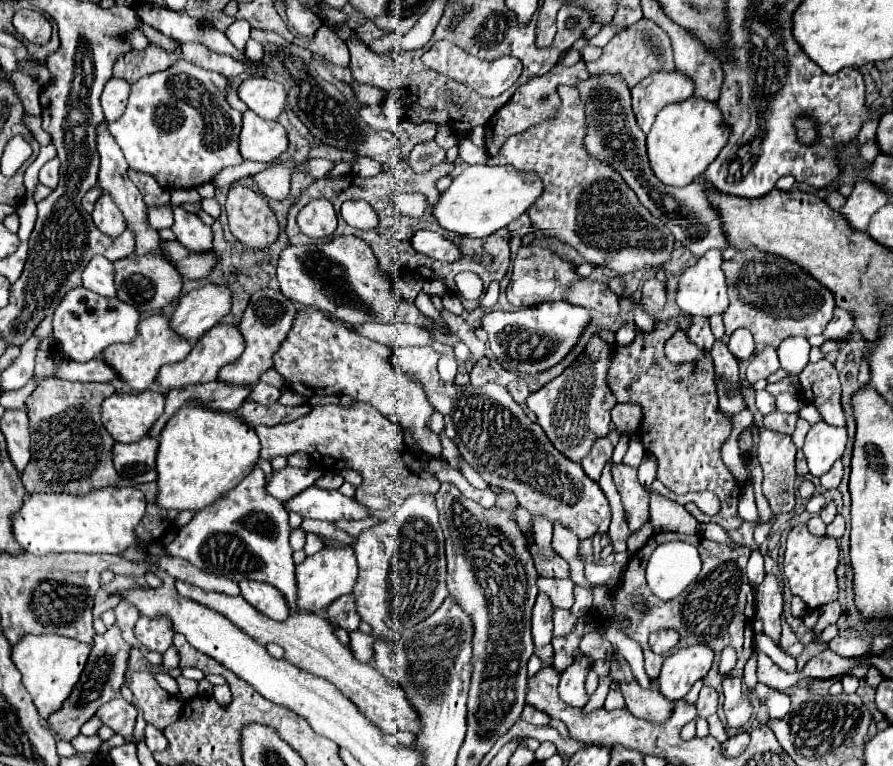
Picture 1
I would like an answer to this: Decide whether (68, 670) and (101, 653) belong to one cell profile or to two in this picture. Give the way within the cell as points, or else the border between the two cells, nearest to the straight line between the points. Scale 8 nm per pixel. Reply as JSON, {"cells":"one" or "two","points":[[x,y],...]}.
{"cells":"two","points":[[47,724],[50,715],[60,710],[63,702],[70,697],[73,688],[78,684],[91,651],[91,644]]}

